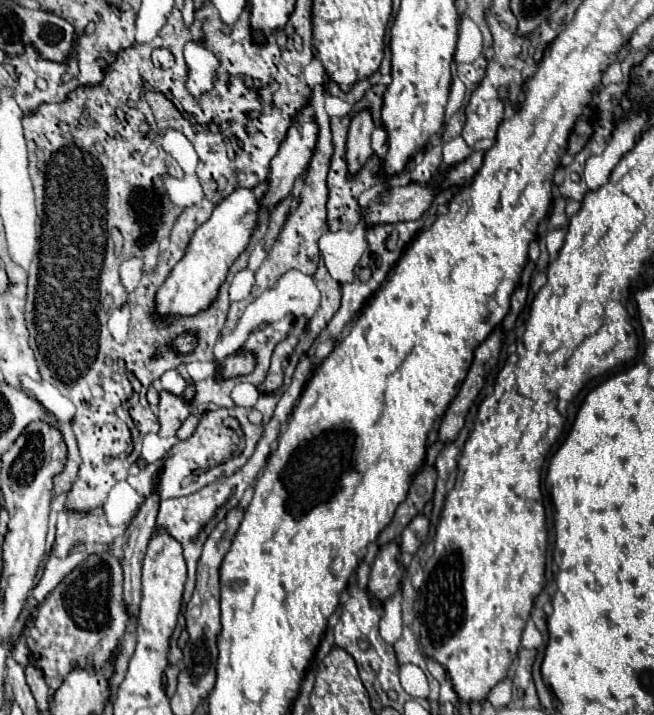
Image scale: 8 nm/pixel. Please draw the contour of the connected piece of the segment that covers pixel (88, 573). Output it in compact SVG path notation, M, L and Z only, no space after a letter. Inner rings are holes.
M99 553L89 555L79 567L75 567L39 605L27 647L31 651L33 665L43 671L51 689L61 685L75 663L93 663L95 667L103 667L107 663L109 653L121 643L129 621L125 607L121 607L121 593L123 569L119 559L109 553Z

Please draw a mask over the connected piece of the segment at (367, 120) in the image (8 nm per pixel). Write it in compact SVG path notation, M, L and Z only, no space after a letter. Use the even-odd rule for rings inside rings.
M363 111L357 117L353 117L347 137L347 169L349 175L355 175L363 165L371 159L371 131L375 129L371 121L371 113Z

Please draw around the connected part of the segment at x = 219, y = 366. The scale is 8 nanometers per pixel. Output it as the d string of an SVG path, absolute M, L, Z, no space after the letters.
M239 349L223 359L215 359L213 367L217 371L217 379L233 379L239 375L249 375L257 365L257 357L249 349Z

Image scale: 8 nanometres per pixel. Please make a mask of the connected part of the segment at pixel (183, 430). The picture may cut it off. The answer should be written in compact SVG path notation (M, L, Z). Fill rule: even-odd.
M189 417L181 427L179 427L179 431L177 431L177 437L179 439L189 439L191 435L193 435L193 431L195 431L195 427L197 427L197 417Z

